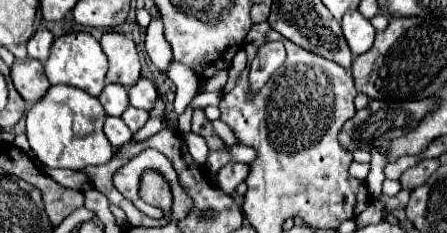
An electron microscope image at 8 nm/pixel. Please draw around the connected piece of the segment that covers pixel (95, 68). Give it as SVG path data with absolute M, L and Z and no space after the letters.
M74 31L74 33L66 33L66 35L54 39L52 53L48 55L48 61L44 61L44 71L52 85L58 85L58 83L72 85L72 87L84 89L90 95L98 97L106 85L108 61L106 61L106 55L102 51L100 43L90 33Z

